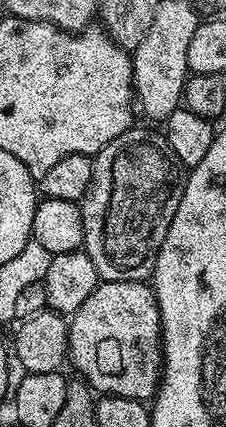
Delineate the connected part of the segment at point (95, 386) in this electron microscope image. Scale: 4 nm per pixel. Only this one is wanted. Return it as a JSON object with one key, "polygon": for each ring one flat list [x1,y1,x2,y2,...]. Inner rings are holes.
{"polygon":[[103,281,100,283,93,291,93,295,89,295,89,299,85,299,85,303,81,303,81,307,77,307,77,311,70,314,67,326,67,356,69,365,79,372,76,374,86,381,96,394,128,397,144,403,150,402,159,388,163,368,163,323,159,320,159,304,155,298,154,288,147,281]]}

